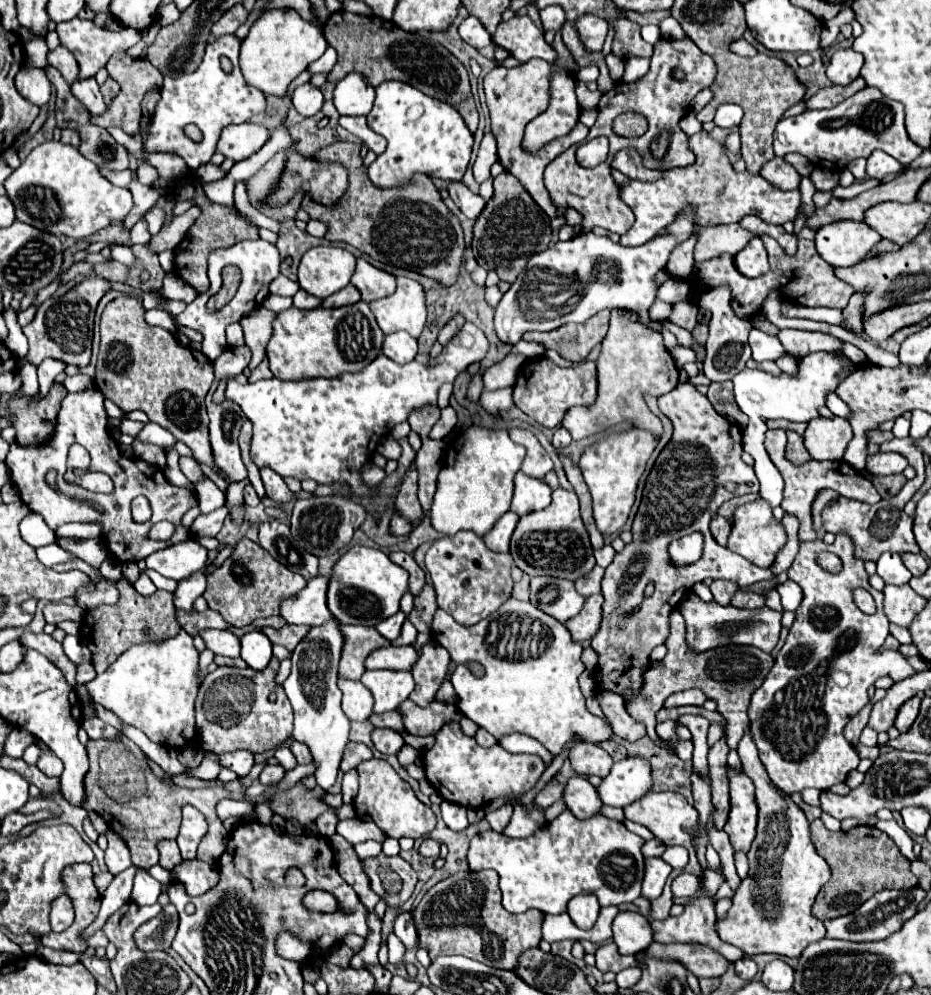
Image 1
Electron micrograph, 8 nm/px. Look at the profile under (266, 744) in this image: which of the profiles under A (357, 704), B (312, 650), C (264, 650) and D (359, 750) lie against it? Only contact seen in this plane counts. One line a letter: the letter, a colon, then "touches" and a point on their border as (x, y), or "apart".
A: apart
B: touches (291, 708)
C: touches (261, 669)
D: apart

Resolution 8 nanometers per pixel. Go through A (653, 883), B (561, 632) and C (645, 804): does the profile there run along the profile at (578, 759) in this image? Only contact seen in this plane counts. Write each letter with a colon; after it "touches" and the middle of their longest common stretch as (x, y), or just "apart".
A: apart
B: touches (591, 742)
C: apart

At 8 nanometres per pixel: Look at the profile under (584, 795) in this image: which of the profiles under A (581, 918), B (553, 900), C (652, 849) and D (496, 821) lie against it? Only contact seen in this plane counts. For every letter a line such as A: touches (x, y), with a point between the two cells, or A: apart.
A: apart
B: touches (579, 817)
C: apart
D: apart

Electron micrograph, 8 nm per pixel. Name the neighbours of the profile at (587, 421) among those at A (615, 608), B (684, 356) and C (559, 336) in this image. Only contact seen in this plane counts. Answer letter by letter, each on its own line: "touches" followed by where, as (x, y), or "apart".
A: touches (669, 391)
B: touches (673, 359)
C: touches (607, 327)

